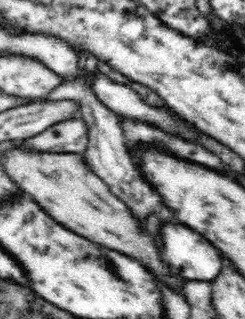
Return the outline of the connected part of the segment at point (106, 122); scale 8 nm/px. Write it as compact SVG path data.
M83 54L78 62L80 75L75 77L75 80L65 81L59 88L55 88L46 94L43 100L39 101L74 100L80 106L80 118L87 123L87 135L89 135L89 144L87 144L87 150L83 154L87 164L107 184L111 193L121 199L121 202L131 211L131 215L135 219L139 219L141 225L145 225L149 215L157 213L159 208L164 205L163 200L161 200L157 190L151 187L147 178L138 168L137 162L131 156L131 152L128 151L119 116L116 112L111 112L109 108L105 108L91 87L93 76L99 72L97 60L91 54Z

